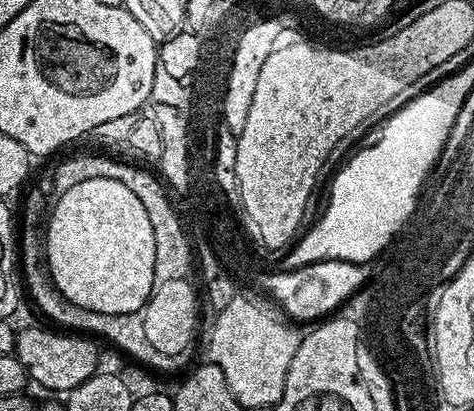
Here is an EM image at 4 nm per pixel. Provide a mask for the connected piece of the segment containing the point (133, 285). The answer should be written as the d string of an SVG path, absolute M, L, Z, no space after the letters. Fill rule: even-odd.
M86 179L83 183L75 183L75 187L56 199L57 206L54 209L52 206L47 217L49 230L43 233L43 257L58 293L87 311L107 315L139 311L151 295L155 275L155 231L151 231L151 219L147 219L143 203L115 179Z

